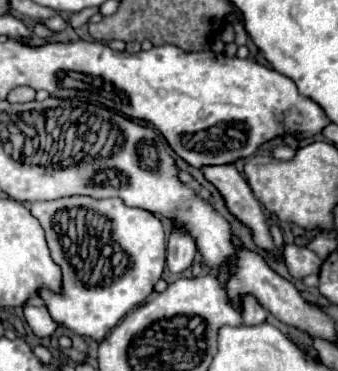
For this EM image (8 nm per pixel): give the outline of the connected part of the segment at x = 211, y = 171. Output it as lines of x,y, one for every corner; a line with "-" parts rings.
217,164
217,166
203,166
203,176
223,194
225,204
237,220
247,224
253,232
253,240
257,246
265,248
269,254
277,254
277,248
269,236
269,228
265,224
265,216
261,212
261,204
251,192
247,180
235,164

